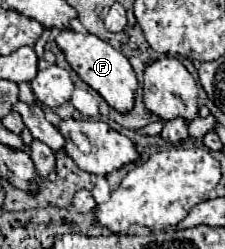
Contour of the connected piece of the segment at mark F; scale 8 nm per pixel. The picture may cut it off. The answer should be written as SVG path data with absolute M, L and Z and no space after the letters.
M62 29L56 37L56 43L62 49L70 67L80 75L80 79L84 83L88 83L94 91L98 91L110 107L114 107L116 111L122 111L122 113L128 113L132 109L138 81L136 81L136 73L134 73L132 65L118 49L114 49L110 43L98 39L92 33L78 33L72 29Z

